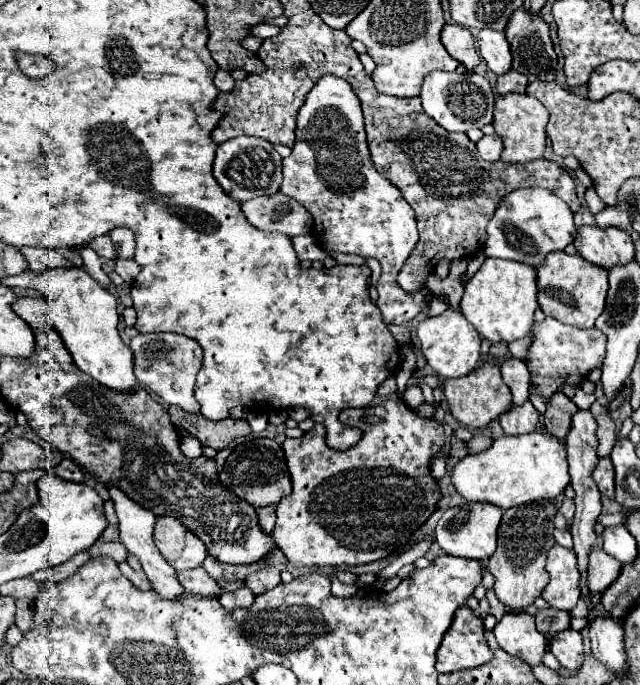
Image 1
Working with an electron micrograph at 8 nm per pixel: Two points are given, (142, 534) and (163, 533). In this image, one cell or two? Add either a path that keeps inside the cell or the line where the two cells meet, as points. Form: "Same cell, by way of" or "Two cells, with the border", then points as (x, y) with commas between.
Two cells, with the border (157, 518), (153, 532), (154, 543), (164, 556), (164, 559), (177, 572)

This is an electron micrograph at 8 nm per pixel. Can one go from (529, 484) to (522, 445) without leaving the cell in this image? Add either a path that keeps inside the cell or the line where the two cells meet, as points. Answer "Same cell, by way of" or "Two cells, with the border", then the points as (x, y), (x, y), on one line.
Same cell, by way of (527, 465)

